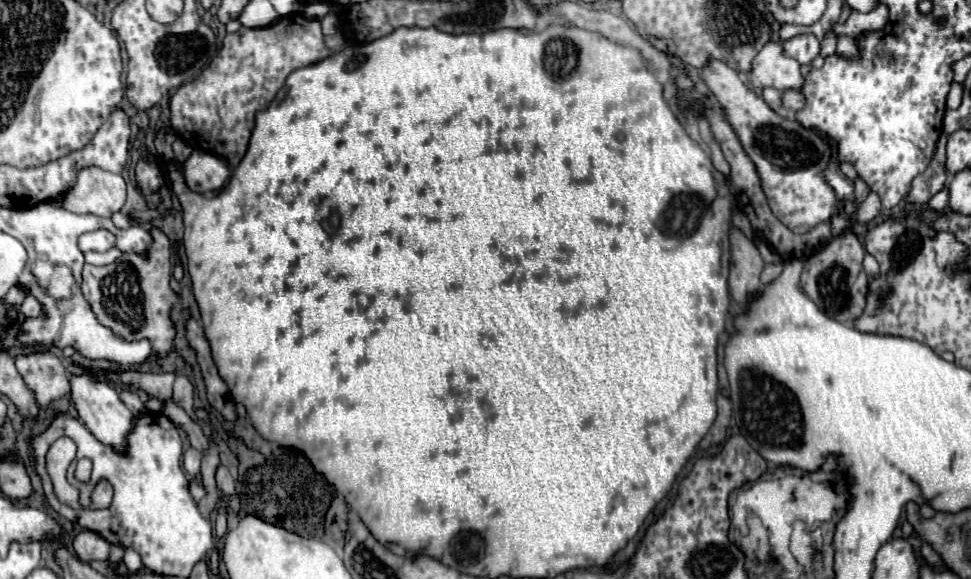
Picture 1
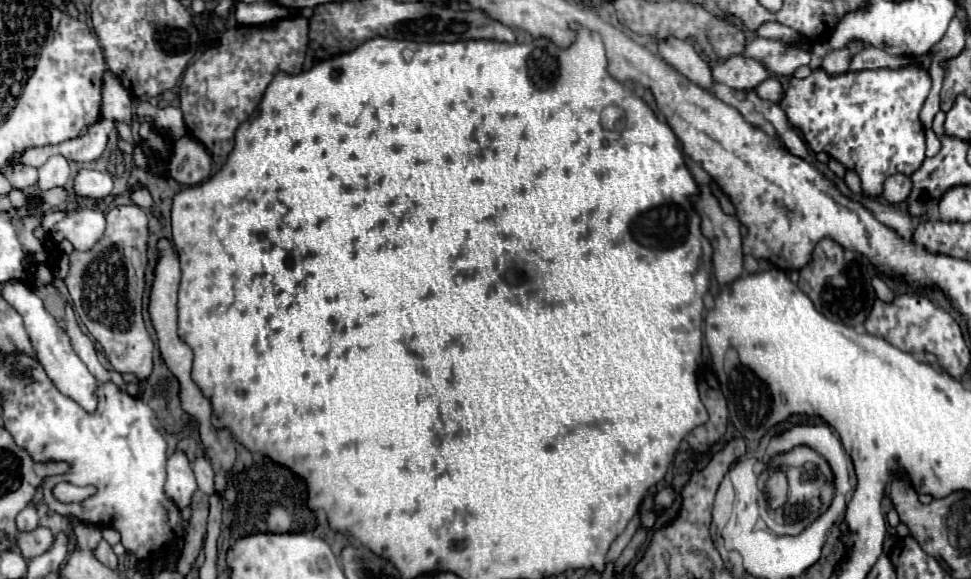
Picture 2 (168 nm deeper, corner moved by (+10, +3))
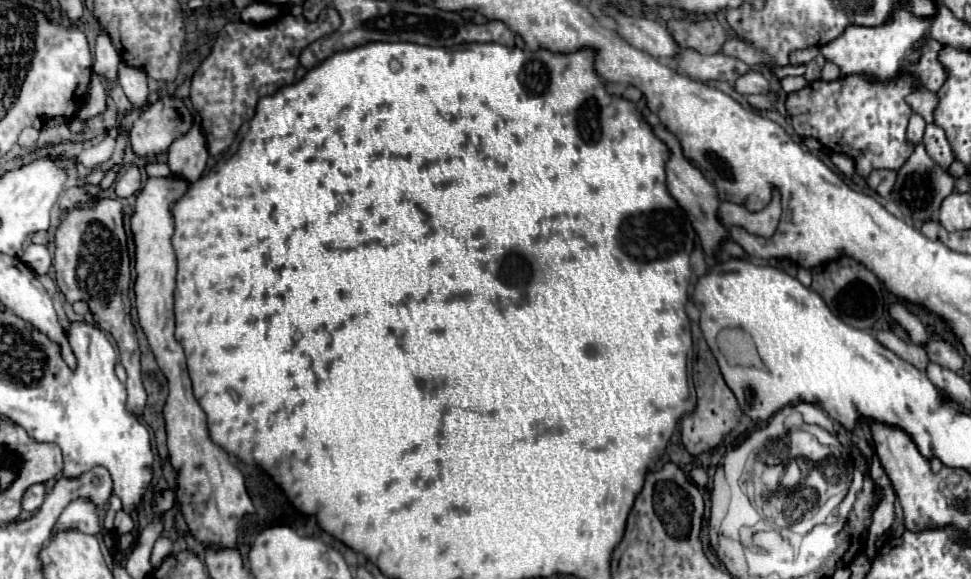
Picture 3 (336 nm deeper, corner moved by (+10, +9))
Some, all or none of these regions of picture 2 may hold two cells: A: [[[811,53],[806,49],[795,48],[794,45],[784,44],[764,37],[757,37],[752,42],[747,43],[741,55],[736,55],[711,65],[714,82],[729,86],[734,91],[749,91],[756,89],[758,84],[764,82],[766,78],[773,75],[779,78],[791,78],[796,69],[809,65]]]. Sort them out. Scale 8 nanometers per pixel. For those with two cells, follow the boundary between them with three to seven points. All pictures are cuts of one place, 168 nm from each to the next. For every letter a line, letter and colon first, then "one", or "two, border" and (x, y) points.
A: two, border (741, 55), (757, 59), (770, 75)

